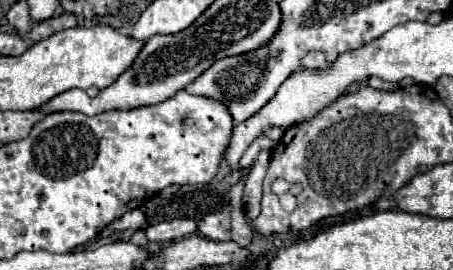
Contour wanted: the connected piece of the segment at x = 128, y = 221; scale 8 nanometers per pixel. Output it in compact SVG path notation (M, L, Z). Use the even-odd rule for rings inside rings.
M139 208L137 210L129 210L129 212L123 214L123 218L115 220L109 228L105 228L101 232L101 236L111 236L115 230L127 230L127 228L131 228L131 230L143 230L147 224L149 224L149 220L147 220L147 216L145 216L143 210L139 210Z

